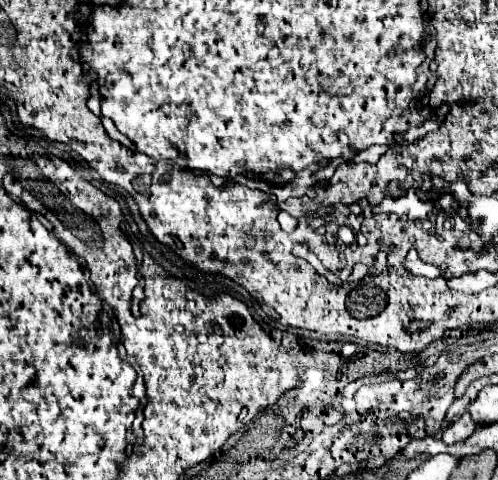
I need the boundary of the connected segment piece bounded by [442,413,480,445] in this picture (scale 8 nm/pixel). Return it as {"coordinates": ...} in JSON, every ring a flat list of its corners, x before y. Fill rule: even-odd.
{"coordinates":[[464,413,464,415,460,415,460,417,444,431,442,439,444,439,444,443,452,445,452,443,456,443,456,441,464,441,466,437,470,437,478,427,480,427,480,425,478,425,476,421,472,421,470,413]]}

